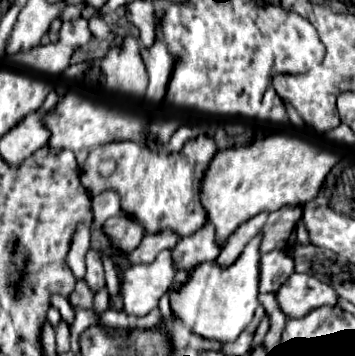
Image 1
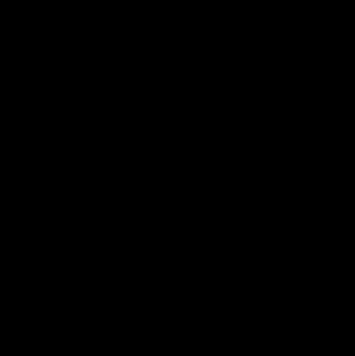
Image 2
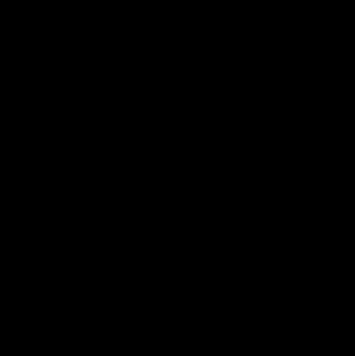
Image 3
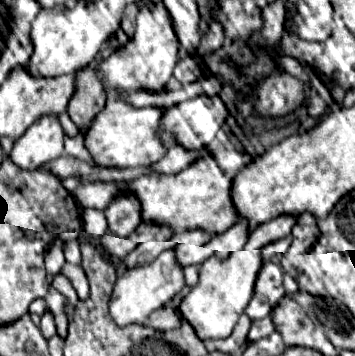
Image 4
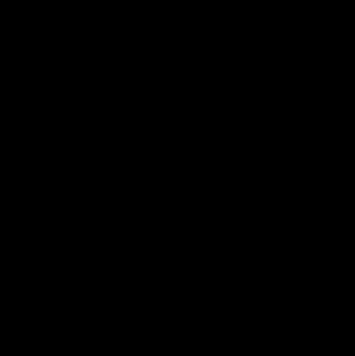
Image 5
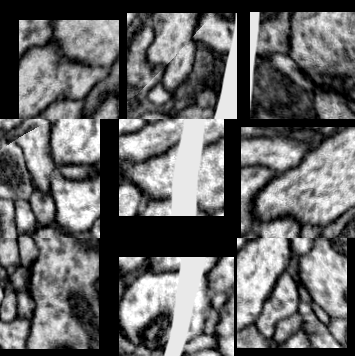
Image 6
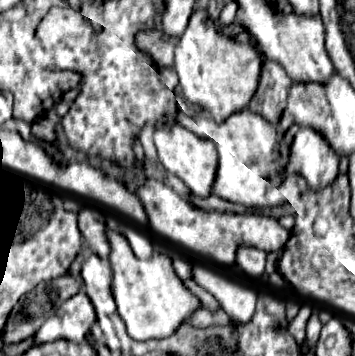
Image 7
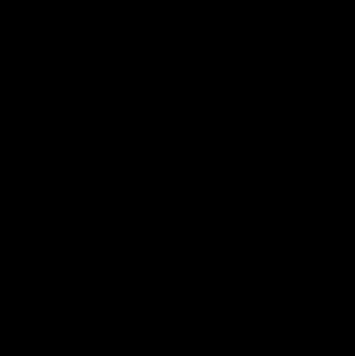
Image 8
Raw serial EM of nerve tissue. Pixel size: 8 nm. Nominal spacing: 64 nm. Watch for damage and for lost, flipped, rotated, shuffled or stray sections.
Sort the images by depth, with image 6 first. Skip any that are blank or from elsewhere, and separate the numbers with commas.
6, 4, 7, 1

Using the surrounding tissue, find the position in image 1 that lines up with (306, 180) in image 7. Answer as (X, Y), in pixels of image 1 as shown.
(33, 149)

